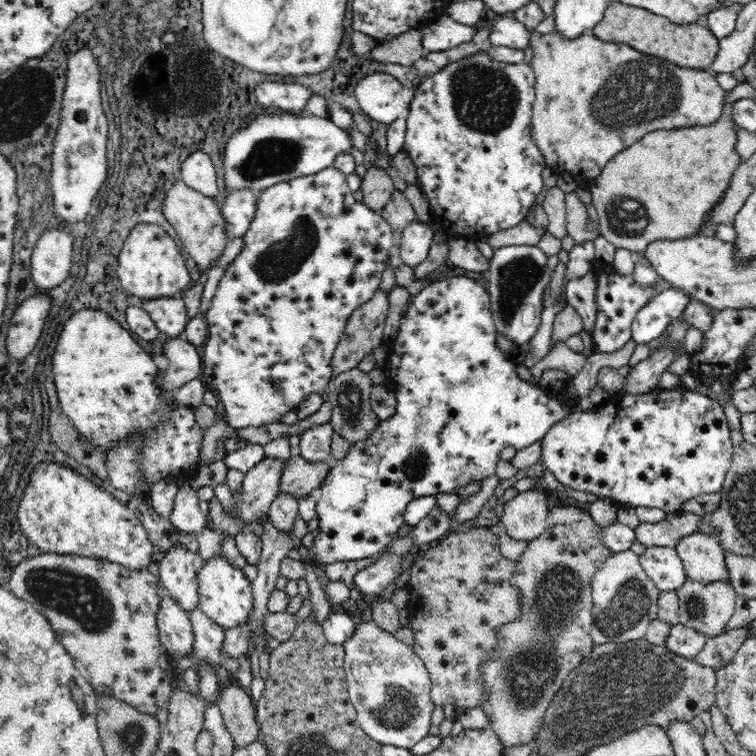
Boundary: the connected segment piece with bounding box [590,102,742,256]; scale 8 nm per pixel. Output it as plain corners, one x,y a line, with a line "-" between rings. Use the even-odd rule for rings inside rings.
726,102
720,120
708,126
650,132
640,142
620,152
604,166
602,174
590,184
590,192
592,204
598,210
596,224
600,228
600,234
608,242
612,242
616,250
630,250
638,256
644,254
644,250
658,240
686,240
696,236
696,232
704,228
708,216
720,204
724,192
732,184
736,168
742,164
742,158
736,152
738,126
732,118
732,106
732,102

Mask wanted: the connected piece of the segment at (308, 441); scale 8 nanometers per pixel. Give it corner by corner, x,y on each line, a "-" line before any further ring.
326,422
324,426
318,426
314,430
306,430
300,436
300,456
312,464
330,458
332,436
334,436
334,426
330,422

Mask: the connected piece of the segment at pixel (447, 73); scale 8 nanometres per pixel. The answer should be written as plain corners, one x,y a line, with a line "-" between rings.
478,52
478,54
466,56
466,58
458,60
458,62
452,62
446,68
436,70
436,74
424,78
420,82
420,86
416,86
416,96
414,96
414,100
410,104
410,110
408,110
408,130
406,130
404,150
410,154
410,158
412,158
414,166
416,166
416,176
420,180
418,186
422,188
422,192
426,194
426,198
430,202
432,220
444,228
444,234
448,238
460,236
460,238
468,238
468,240
480,240
480,238
488,238
488,236
492,236
496,232
510,230
510,228
518,226
520,222
526,222
530,210
536,204
536,198
544,190
542,170
548,168
546,162
544,162
542,152
532,142
534,100
536,100
536,74
534,74
534,68
530,64
504,64
504,62
496,62
486,52

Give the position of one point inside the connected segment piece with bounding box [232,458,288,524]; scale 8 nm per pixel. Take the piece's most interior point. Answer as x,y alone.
261,486

